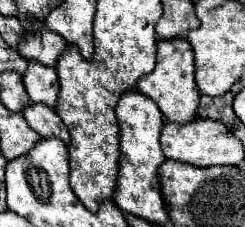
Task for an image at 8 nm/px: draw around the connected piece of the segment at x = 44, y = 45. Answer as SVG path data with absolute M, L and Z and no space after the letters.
M33 22L31 26L35 32L27 32L25 40L19 44L19 54L27 60L41 62L45 66L55 68L59 56L67 50L67 42L59 38L59 34L47 30L43 24Z

